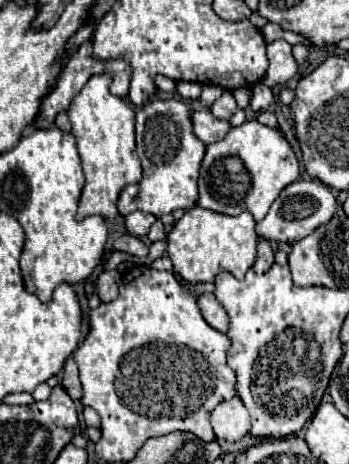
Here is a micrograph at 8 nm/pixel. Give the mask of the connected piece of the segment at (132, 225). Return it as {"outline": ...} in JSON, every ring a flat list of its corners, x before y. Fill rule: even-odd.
{"outline":[[133,211,125,217,125,227,131,235,135,237,145,237,151,229,151,225,157,221,155,215,151,213,143,213,143,211]]}

